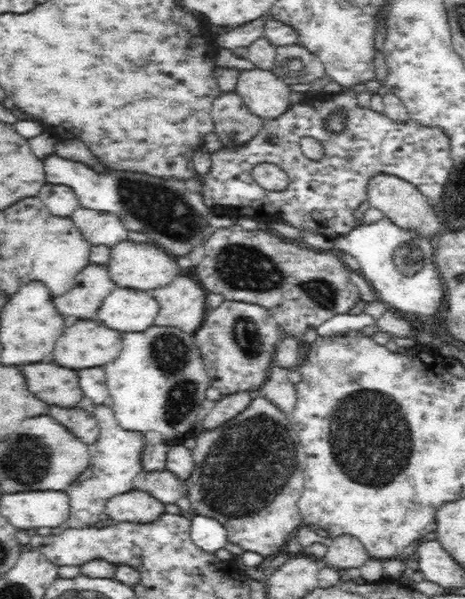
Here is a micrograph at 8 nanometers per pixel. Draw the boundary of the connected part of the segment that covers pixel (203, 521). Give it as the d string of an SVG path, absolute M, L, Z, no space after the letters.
M199 515L190 520L190 538L199 550L211 555L228 542L226 530L217 521Z

